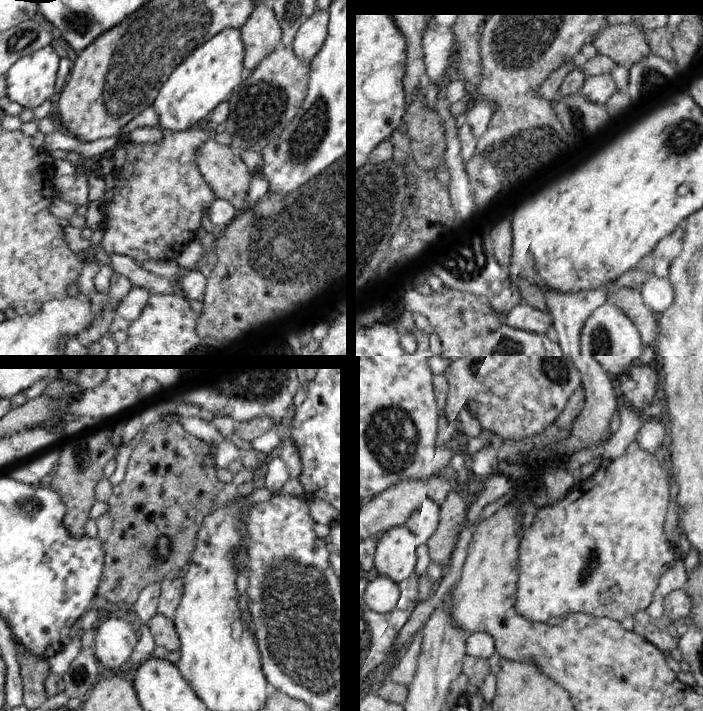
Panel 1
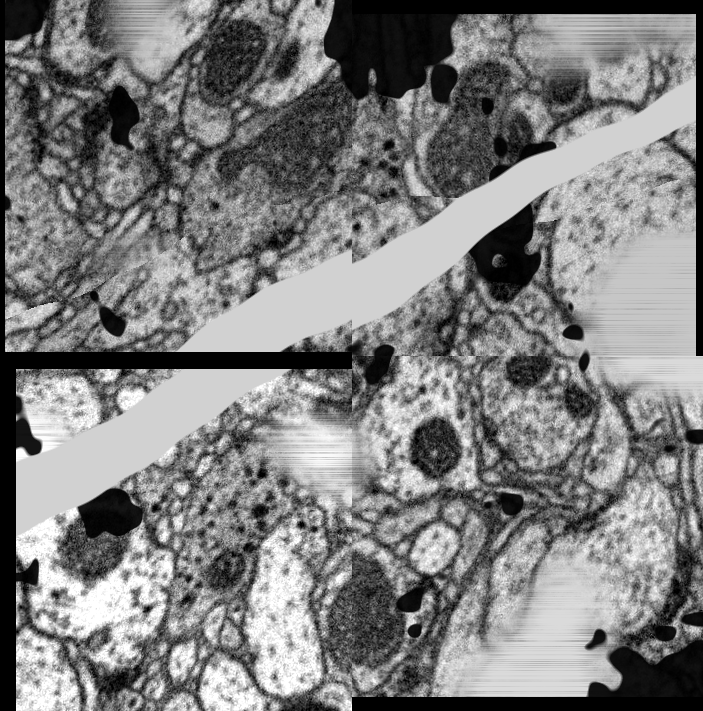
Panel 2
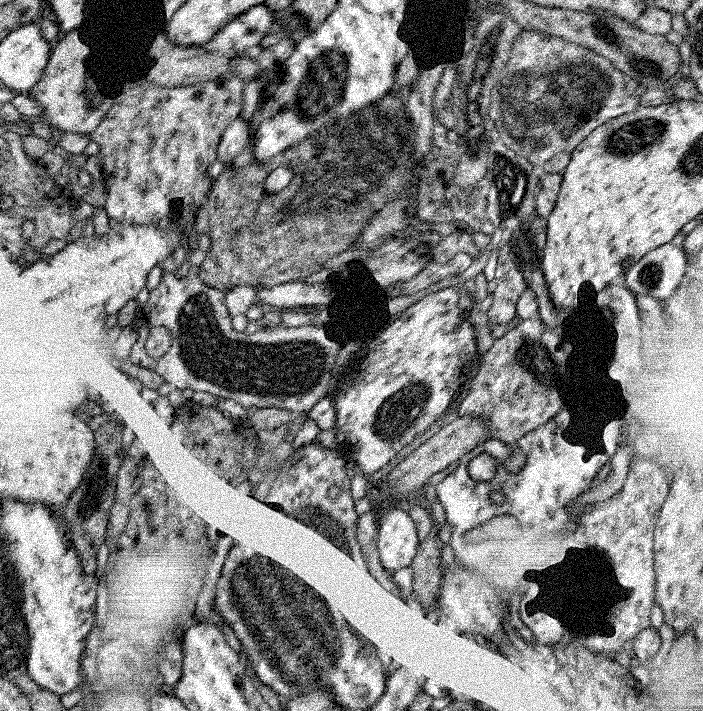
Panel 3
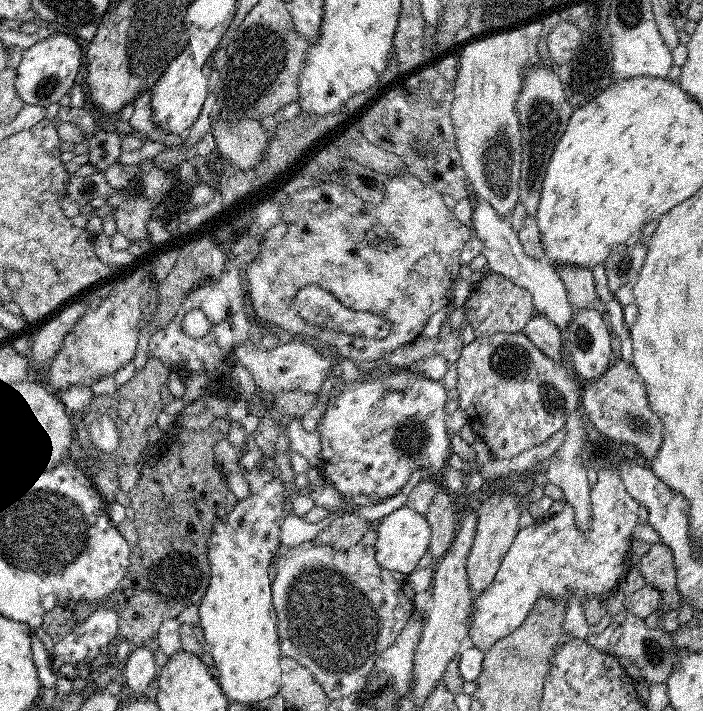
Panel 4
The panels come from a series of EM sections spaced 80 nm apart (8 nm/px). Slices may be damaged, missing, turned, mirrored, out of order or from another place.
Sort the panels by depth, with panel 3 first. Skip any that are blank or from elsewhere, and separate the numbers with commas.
3, 1, 2, 4

